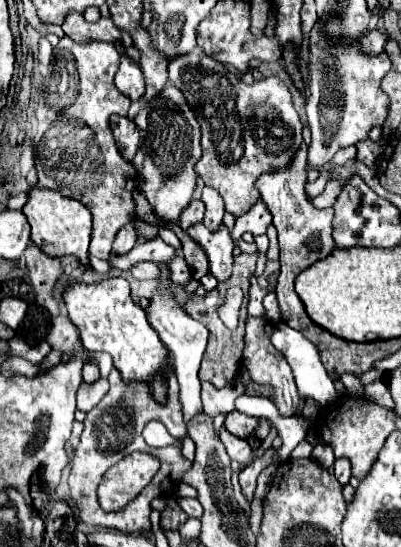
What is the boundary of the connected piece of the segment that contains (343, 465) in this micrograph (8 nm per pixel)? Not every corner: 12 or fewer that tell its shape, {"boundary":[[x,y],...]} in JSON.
{"boundary":[[337,459],[333,469],[341,485],[349,483],[351,463]]}

